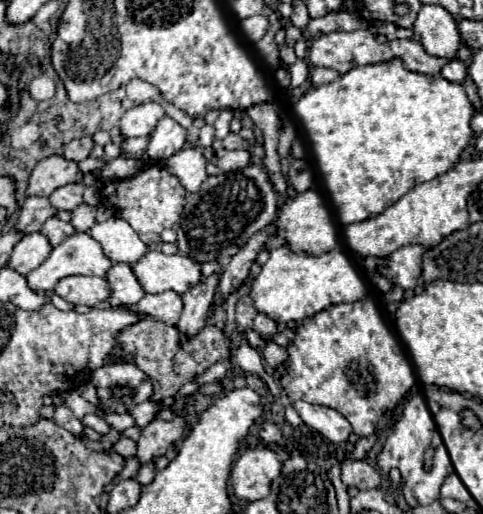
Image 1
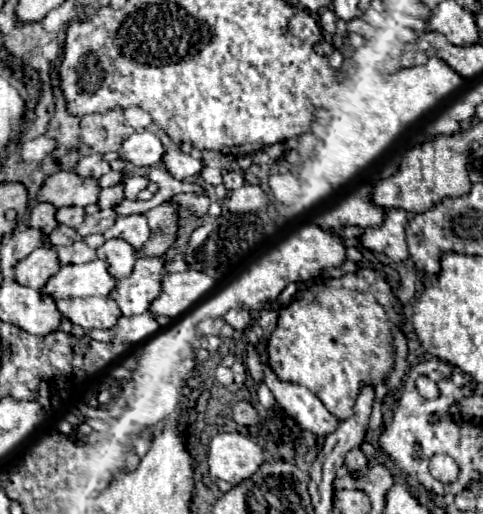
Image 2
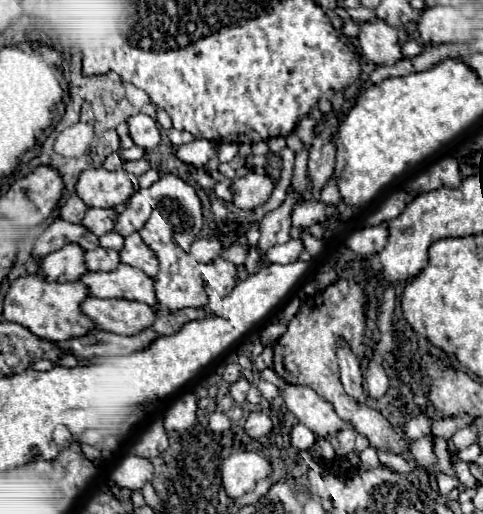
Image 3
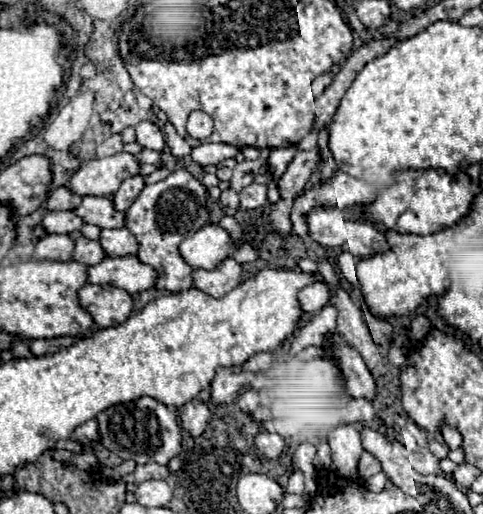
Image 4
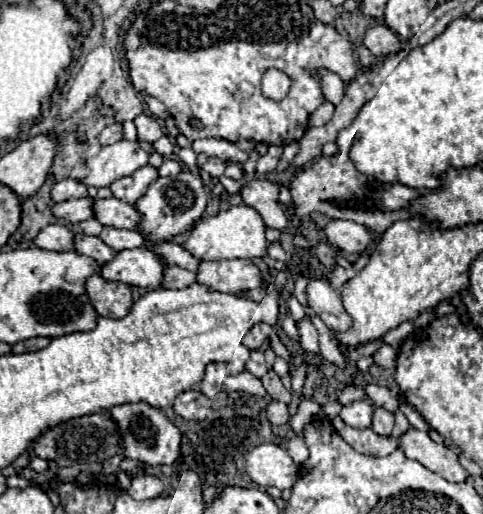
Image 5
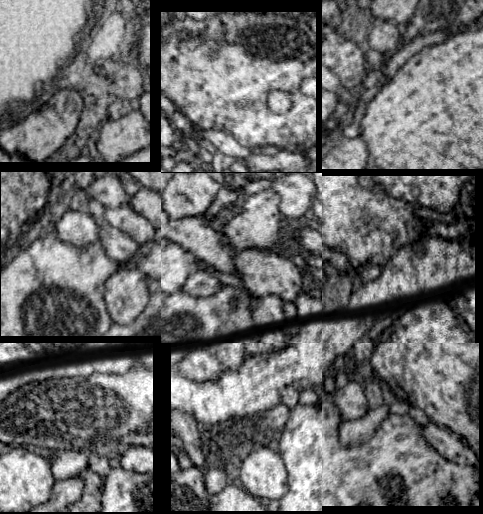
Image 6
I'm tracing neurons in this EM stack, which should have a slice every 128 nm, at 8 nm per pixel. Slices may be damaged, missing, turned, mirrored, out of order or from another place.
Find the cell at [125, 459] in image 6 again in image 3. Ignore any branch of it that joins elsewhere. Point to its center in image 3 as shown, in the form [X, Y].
[128, 472]

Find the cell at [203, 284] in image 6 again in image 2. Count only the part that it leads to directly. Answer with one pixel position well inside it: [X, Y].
[134, 293]

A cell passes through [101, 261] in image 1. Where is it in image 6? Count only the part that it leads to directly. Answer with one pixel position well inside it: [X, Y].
[169, 270]

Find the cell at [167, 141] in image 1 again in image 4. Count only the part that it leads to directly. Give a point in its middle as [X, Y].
[206, 155]

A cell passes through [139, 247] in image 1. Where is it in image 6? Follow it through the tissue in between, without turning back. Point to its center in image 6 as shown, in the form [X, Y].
[124, 219]

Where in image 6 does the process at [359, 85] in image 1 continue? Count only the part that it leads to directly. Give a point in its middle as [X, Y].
[463, 106]

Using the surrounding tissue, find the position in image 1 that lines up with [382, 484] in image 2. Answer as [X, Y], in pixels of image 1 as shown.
[395, 493]

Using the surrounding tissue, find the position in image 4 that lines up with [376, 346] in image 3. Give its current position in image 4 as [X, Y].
[394, 352]

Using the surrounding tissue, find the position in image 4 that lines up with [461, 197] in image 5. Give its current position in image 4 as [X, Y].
[452, 194]

